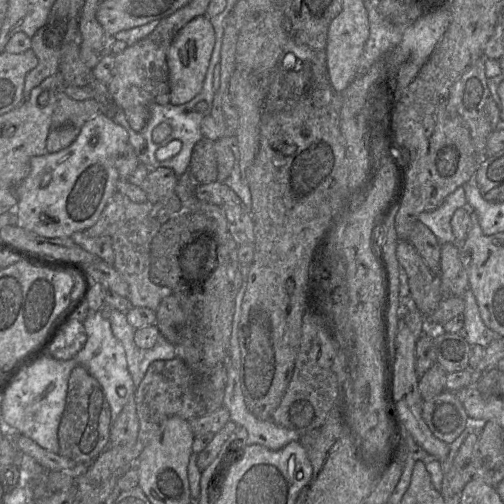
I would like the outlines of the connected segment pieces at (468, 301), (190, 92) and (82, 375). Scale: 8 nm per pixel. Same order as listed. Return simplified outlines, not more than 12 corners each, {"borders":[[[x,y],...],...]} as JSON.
{"borders":[[[470,287],[463,294],[464,325],[458,332],[484,348],[500,337],[483,322]],[[207,14],[191,20],[167,55],[170,103],[203,88],[216,43]],[[83,366],[68,379],[58,454],[89,465],[108,447],[110,405]]]}

